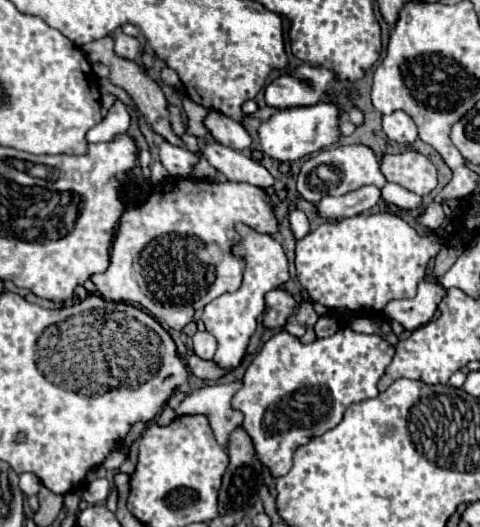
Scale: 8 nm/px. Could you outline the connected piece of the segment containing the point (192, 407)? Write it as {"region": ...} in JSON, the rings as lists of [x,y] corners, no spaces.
{"region":[[[240,381],[226,385],[206,385],[186,395],[186,399],[176,409],[176,415],[194,415],[194,413],[210,415],[212,431],[218,443],[226,449],[230,433],[242,425],[242,415],[238,415],[238,411],[234,411],[230,405],[238,387],[242,387]]]}

